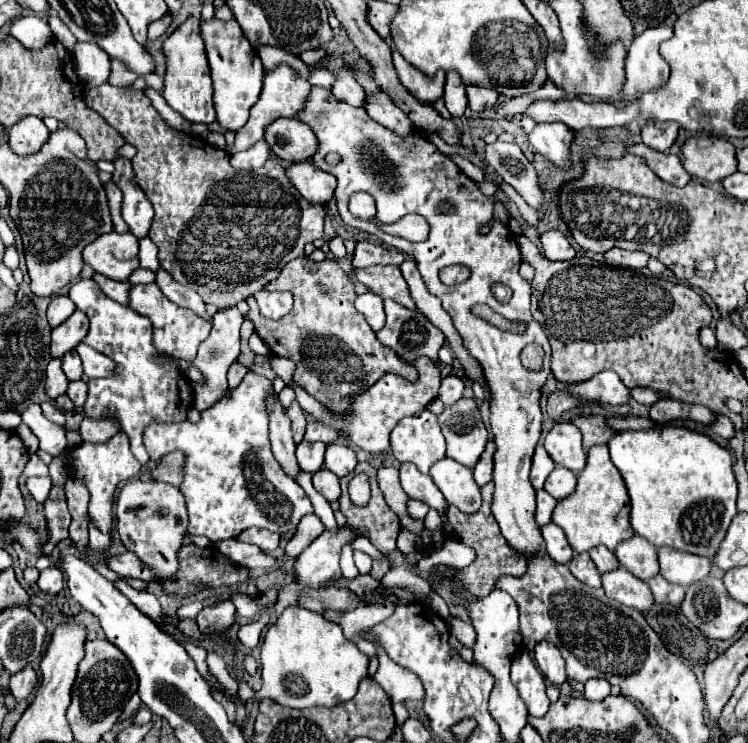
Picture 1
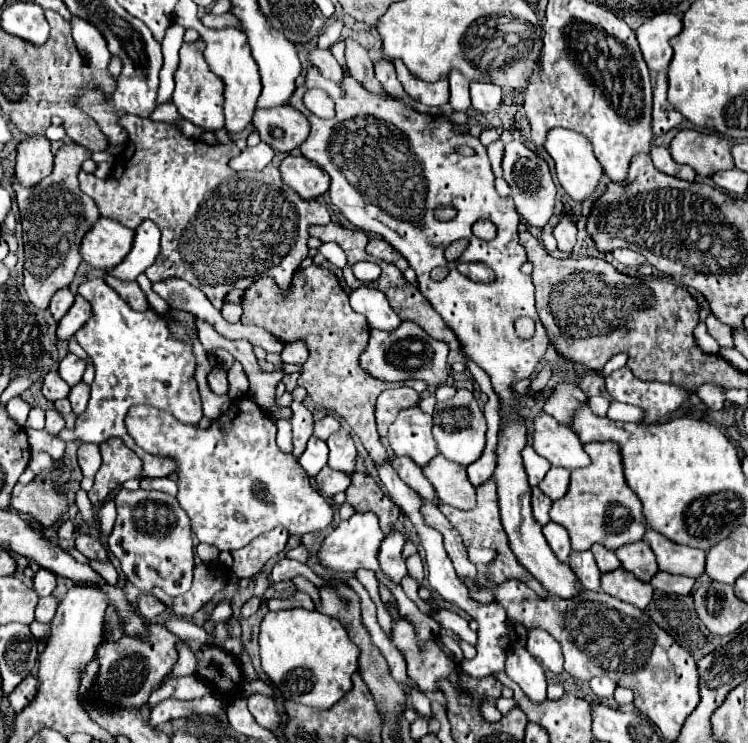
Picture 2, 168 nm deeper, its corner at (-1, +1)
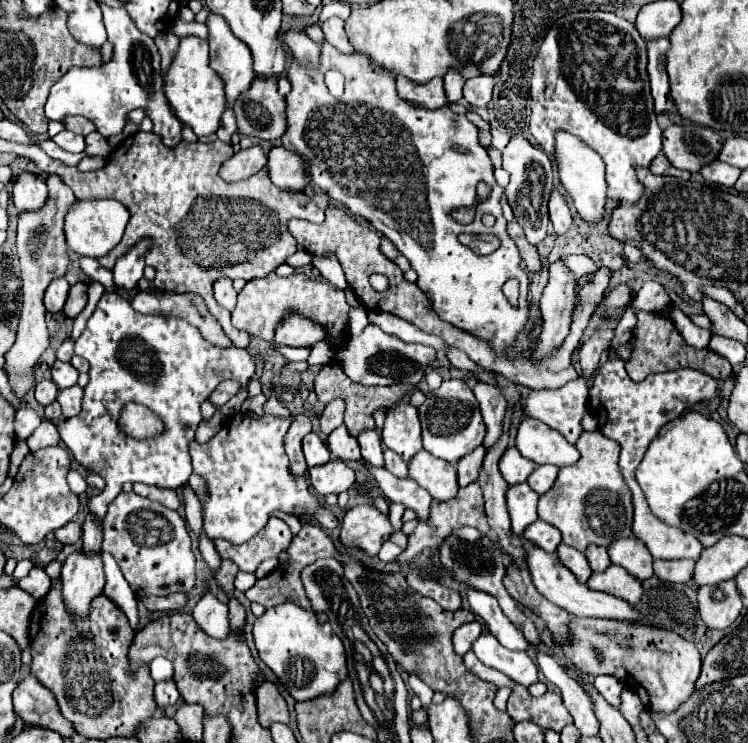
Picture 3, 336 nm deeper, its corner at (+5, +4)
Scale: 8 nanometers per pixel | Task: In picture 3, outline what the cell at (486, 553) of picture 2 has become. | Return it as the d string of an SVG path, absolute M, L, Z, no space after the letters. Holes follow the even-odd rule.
M521 482L521 484L515 484L509 488L507 508L509 508L509 516L511 516L513 534L521 536L525 532L525 528L539 518L537 500L539 500L539 494L535 490L531 490L531 486L527 482Z

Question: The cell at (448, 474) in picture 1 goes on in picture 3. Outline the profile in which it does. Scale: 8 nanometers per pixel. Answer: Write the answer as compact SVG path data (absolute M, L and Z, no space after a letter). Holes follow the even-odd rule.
M421 450L409 462L409 478L421 484L435 500L451 500L459 492L455 466L435 458L427 450Z

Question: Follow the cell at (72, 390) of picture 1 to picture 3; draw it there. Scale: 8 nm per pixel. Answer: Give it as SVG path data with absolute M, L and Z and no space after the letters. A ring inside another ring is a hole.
M71 386L59 392L57 402L61 404L63 410L63 418L71 418L77 416L81 412L81 400L83 400L83 388L81 386Z

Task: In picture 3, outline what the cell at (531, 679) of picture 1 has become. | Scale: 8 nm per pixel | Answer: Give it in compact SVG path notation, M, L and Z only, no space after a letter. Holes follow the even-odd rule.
M481 634L473 642L471 650L483 664L503 672L505 676L509 676L511 680L515 680L521 686L531 686L537 682L537 666L527 656L527 652L511 652L511 650L503 648L493 638L493 634L487 634L487 636Z

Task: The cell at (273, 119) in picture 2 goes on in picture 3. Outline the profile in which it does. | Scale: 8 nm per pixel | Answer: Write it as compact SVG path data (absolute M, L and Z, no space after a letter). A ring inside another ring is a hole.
M255 78L251 88L235 102L239 132L259 140L279 140L287 130L285 98L277 92L275 78Z

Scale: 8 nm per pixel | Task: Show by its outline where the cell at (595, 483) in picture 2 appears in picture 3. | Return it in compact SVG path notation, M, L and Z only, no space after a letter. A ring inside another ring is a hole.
M599 430L583 432L575 444L581 460L559 470L555 486L539 498L539 518L561 530L567 546L583 552L589 544L609 546L619 538L631 536L633 496L619 468L619 444L605 438Z

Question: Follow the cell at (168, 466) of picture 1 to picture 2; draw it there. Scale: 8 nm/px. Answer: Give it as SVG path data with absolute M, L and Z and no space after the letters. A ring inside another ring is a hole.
M159 479L159 481L141 481L141 489L155 489L167 495L177 495L177 483L173 479Z

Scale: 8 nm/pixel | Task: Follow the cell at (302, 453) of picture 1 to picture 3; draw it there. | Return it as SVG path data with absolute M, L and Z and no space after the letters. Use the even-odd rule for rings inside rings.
M309 432L303 438L303 454L305 454L305 460L307 460L309 468L311 466L321 466L321 464L331 460L331 454L329 454L327 446L323 444L323 440L315 432Z

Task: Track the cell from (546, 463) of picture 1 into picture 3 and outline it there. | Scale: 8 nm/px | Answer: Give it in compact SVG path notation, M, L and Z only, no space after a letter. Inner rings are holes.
M509 446L505 450L505 454L501 456L501 462L499 462L499 470L501 470L503 478L509 484L525 482L535 468L537 468L537 464L535 462L529 462L527 458L523 458L521 452L515 446Z

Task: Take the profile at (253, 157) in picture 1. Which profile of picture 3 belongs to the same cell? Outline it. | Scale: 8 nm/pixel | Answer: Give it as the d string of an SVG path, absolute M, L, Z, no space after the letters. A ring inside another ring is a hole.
M251 146L247 150L235 152L229 160L223 162L219 174L227 182L237 182L243 178L253 176L267 164L267 154L261 146Z

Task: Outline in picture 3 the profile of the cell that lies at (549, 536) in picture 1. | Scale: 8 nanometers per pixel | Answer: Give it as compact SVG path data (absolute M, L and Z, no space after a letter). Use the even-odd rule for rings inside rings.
M533 522L525 532L525 538L533 540L539 548L543 548L545 552L557 552L557 546L561 544L561 532L555 526L549 526L547 522Z

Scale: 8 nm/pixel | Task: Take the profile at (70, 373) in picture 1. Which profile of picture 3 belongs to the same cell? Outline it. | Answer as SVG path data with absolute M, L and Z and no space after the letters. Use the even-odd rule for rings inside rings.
M55 360L55 364L51 366L51 374L53 374L53 382L59 386L59 390L65 390L65 388L77 384L77 376L79 376L79 372L75 370L75 366L71 362L61 362L61 360Z

